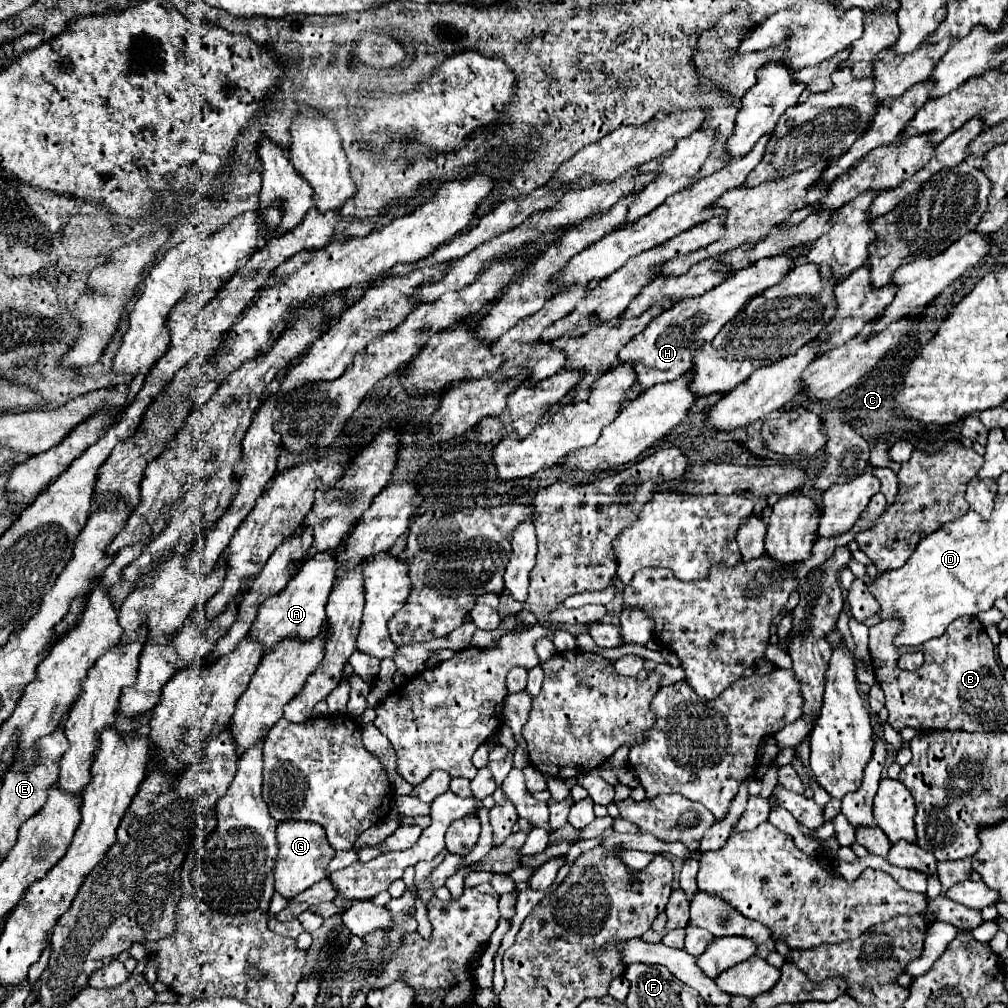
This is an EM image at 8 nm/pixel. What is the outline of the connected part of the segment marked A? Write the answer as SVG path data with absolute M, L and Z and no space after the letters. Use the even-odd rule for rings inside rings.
M322 551L306 559L292 581L260 605L258 617L250 629L252 637L260 641L266 651L270 651L282 637L300 637L302 641L316 637L326 621L326 603L332 593L332 581L336 579L336 567L338 561L334 551Z

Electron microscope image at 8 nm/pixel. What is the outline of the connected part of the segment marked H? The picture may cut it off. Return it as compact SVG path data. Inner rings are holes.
M796 245L782 255L758 259L752 265L736 271L728 281L710 289L708 293L704 293L700 297L686 297L682 301L676 301L676 305L672 305L662 315L658 315L638 337L634 337L624 349L620 349L618 363L630 359L638 373L638 381L630 389L628 397L636 399L644 389L648 389L656 383L678 379L680 375L690 371L696 349L700 349L700 345L704 345L704 343L710 343L718 335L718 331L728 321L732 321L732 317L736 317L736 313L752 297L756 297L760 291L780 283L794 269L798 259L802 255L806 255L808 251L810 251L810 245Z

